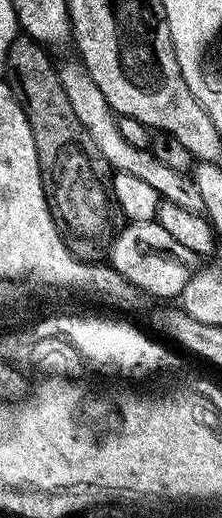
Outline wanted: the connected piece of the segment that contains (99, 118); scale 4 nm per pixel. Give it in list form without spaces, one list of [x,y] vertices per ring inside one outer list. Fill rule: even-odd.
[[[73,57],[73,59],[68,59],[62,63],[60,61],[57,66],[57,73],[70,105],[71,116],[76,117],[95,149],[114,166],[112,168],[130,172],[138,179],[145,180],[146,183],[150,184],[150,187],[159,191],[163,200],[178,203],[180,207],[186,207],[187,210],[196,212],[203,210],[200,191],[195,180],[189,174],[164,164],[157,159],[154,152],[149,148],[134,147],[122,137],[117,116],[112,112],[107,99],[102,95],[102,91],[98,90],[98,85],[94,83],[92,74],[79,58]]]

